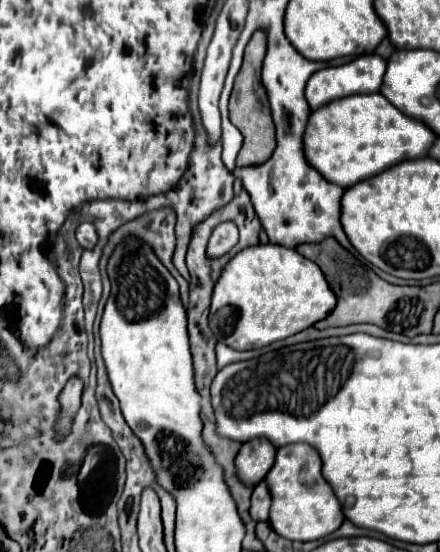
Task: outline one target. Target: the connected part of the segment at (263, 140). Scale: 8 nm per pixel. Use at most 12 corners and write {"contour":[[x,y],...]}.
{"contour":[[255,32],[229,98],[243,134],[237,168],[263,164],[275,126],[261,86],[265,32]]}

